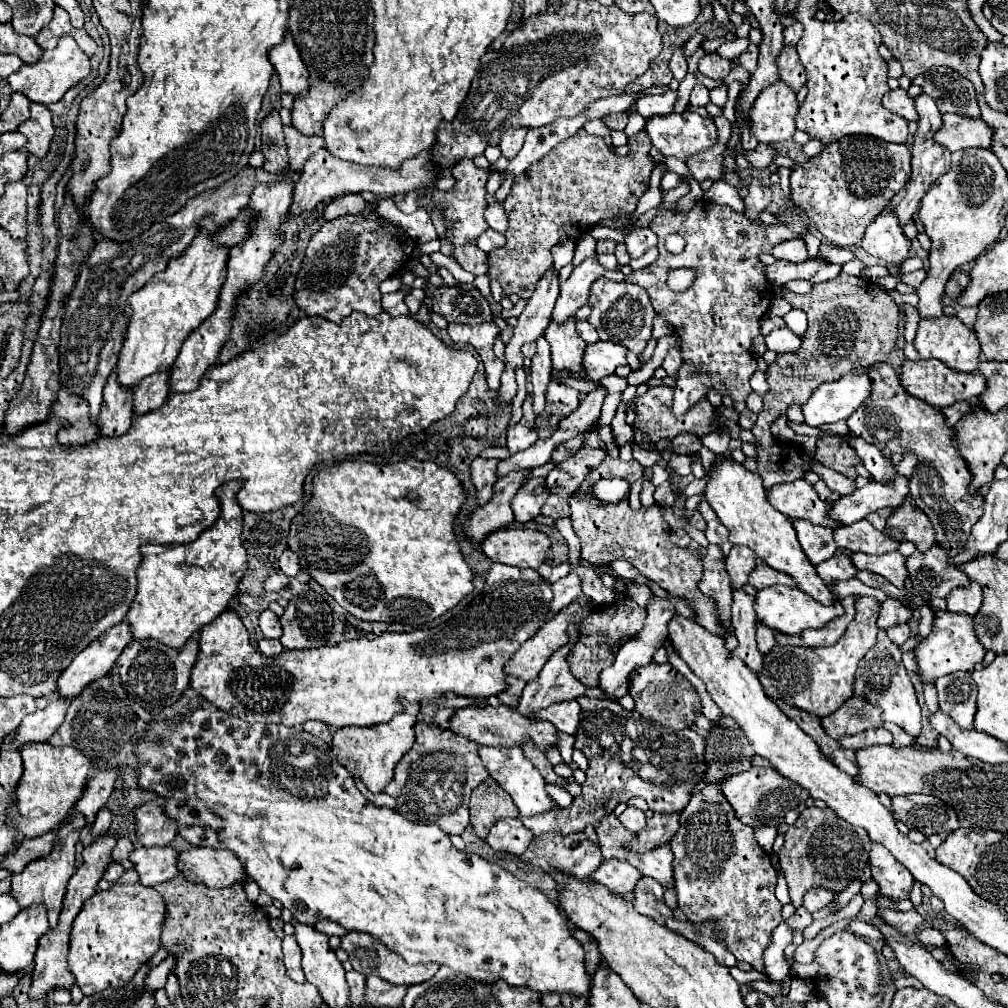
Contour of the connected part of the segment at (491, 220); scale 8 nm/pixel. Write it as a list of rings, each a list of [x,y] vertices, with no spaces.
[[[490,204],[490,206],[486,208],[486,222],[488,222],[488,226],[490,226],[492,230],[496,230],[496,232],[500,232],[500,234],[504,234],[506,228],[508,228],[508,218],[506,218],[504,208],[502,208],[500,204]]]

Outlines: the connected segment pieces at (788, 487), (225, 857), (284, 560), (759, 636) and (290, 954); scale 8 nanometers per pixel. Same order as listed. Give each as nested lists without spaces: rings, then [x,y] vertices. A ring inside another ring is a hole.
[[[802,478],[786,484],[776,484],[768,488],[766,494],[772,506],[788,518],[802,518],[812,524],[836,528],[836,522],[828,522],[828,508],[832,504],[820,500],[818,494],[812,490],[812,484]]]
[[[194,846],[178,854],[176,868],[190,882],[204,884],[208,888],[228,888],[234,882],[248,880],[244,878],[244,868],[236,862],[236,856],[226,850]]]
[[[284,550],[280,560],[278,560],[280,572],[284,572],[286,576],[296,576],[300,572],[300,564],[298,564],[298,556],[292,556],[290,550]]]
[[[756,623],[756,641],[757,646],[762,655],[768,653],[775,646],[774,631],[770,630],[767,626]]]
[[[286,936],[284,938],[284,964],[286,964],[288,976],[294,982],[306,982],[302,966],[300,966],[300,958],[302,958],[302,952],[300,952],[298,942],[294,940],[294,936]]]

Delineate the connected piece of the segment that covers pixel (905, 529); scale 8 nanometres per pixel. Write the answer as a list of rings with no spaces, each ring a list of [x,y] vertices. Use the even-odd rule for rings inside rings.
[[[904,502],[902,506],[898,506],[894,510],[894,514],[888,518],[886,526],[898,528],[908,542],[916,544],[916,548],[920,552],[926,552],[936,542],[928,516],[922,514],[922,510],[918,510],[914,504],[908,506],[908,502]]]

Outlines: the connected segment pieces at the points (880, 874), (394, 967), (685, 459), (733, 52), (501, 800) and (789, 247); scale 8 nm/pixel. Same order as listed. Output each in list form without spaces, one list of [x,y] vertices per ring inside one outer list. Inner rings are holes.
[[[872,846],[870,850],[872,880],[878,884],[878,892],[886,898],[904,900],[914,886],[912,874],[902,866],[884,846]]]
[[[352,930],[348,932],[344,938],[342,938],[342,950],[346,950],[348,954],[348,960],[352,964],[352,968],[364,976],[380,976],[392,984],[404,984],[404,986],[412,986],[412,984],[420,984],[420,982],[426,982],[428,978],[432,978],[440,966],[436,964],[416,964],[416,966],[410,966],[406,964],[400,956],[392,954],[382,942],[376,942],[376,938],[372,938],[370,934],[364,934],[364,932],[358,932],[358,930]]]
[[[673,453],[672,456],[670,456],[670,468],[676,470],[680,476],[688,476],[688,474],[692,472],[690,464],[692,464],[690,456],[680,456],[680,454],[677,453]]]
[[[748,38],[746,40],[728,40],[716,48],[716,54],[726,60],[734,60],[734,58],[738,58],[738,54],[744,52],[746,46],[748,46]]]
[[[490,778],[488,782],[484,780],[470,796],[470,824],[480,840],[486,840],[494,822],[518,816],[520,814],[516,806],[512,806],[512,798],[508,798],[508,794],[504,794],[504,790],[500,790]]]
[[[788,240],[780,246],[774,246],[774,250],[770,252],[776,260],[788,260],[788,262],[804,262],[808,260],[808,250],[804,240]]]

